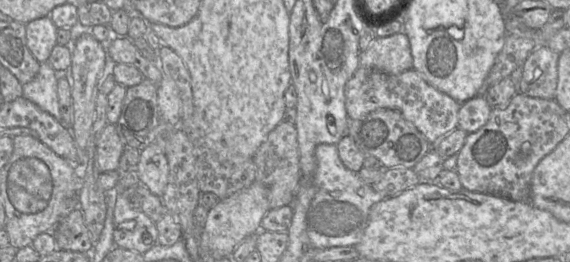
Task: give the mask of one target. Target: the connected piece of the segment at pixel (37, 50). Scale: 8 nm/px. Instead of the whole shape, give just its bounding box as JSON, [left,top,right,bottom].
[26,16,57,63]

